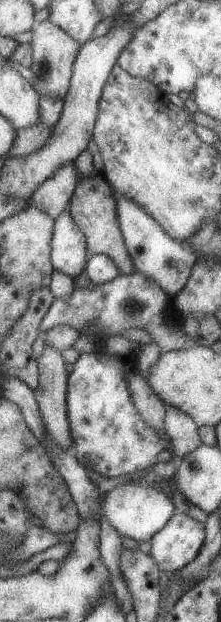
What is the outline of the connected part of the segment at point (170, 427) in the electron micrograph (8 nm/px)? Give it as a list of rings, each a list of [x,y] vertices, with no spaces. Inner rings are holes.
[[[166,405],[164,427],[177,462],[203,444],[198,434],[199,425],[188,414],[175,407]]]

